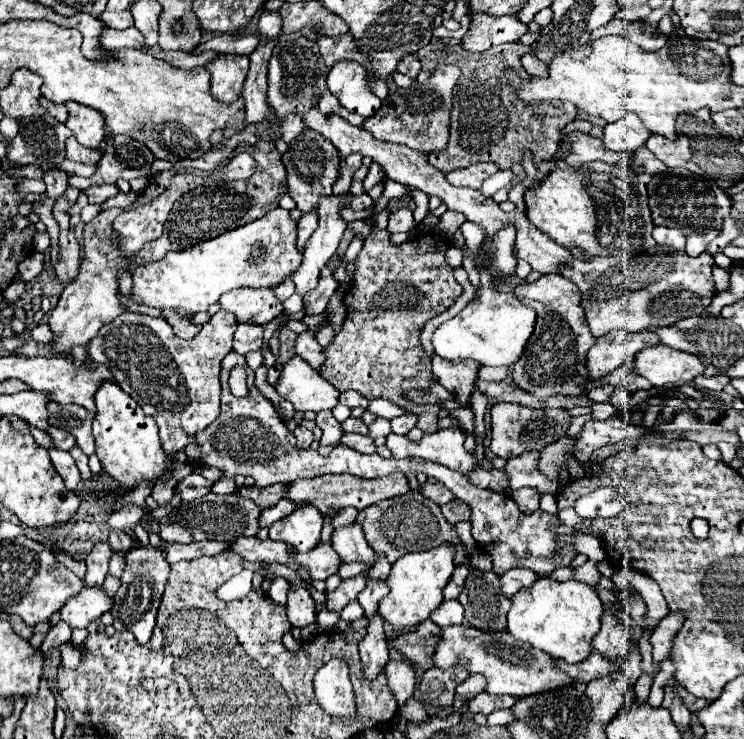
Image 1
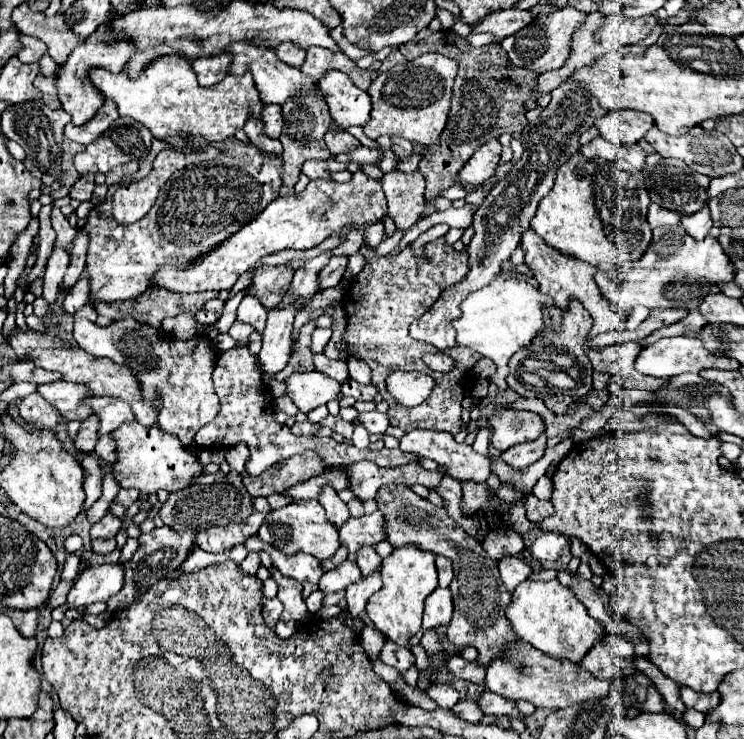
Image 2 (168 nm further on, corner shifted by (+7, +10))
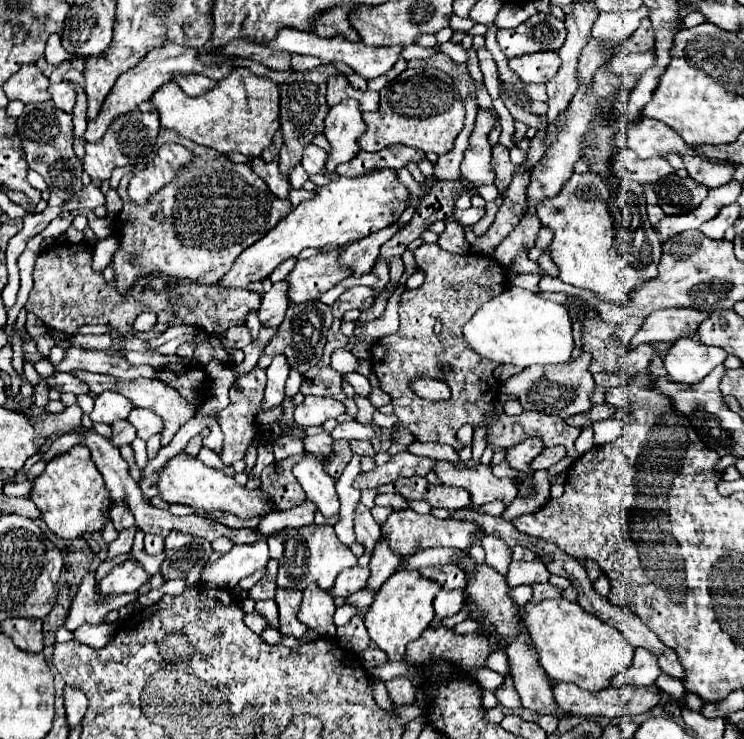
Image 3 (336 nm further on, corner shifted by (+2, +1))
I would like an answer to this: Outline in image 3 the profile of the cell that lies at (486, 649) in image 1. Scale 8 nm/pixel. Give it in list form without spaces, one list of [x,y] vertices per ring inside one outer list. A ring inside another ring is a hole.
[[[556,683],[554,685],[554,699],[560,705],[562,711],[572,713],[572,715],[604,715],[608,719],[618,719],[618,717],[634,717],[642,715],[650,709],[654,709],[660,703],[660,689],[656,685],[648,687],[636,687],[636,685],[624,685],[624,687],[608,687],[598,693],[584,691],[572,683]]]

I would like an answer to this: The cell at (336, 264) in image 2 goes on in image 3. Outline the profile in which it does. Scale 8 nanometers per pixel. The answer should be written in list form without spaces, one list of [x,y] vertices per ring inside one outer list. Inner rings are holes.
[[[394,223],[394,225],[390,225],[390,227],[382,229],[382,231],[378,231],[376,235],[368,235],[366,239],[348,245],[348,247],[342,251],[342,253],[344,253],[344,255],[342,255],[342,263],[354,267],[354,273],[352,273],[354,277],[362,277],[362,275],[370,273],[372,267],[374,267],[374,261],[376,261],[376,257],[378,257],[380,247],[394,235],[394,231],[398,231],[398,229],[402,229],[402,227],[404,227],[404,225]]]

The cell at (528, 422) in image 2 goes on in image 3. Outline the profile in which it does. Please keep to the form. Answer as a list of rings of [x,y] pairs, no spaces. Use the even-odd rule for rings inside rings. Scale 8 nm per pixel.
[[[532,437],[532,439],[526,439],[522,441],[520,445],[516,447],[510,447],[508,453],[506,453],[506,461],[512,469],[520,471],[520,473],[526,473],[526,475],[532,475],[534,471],[530,469],[530,463],[532,459],[544,449],[542,445],[542,439],[540,437]]]

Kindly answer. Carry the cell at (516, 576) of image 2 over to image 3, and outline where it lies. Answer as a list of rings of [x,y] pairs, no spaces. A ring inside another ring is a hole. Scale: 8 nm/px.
[[[540,559],[534,561],[512,561],[508,567],[506,583],[508,587],[518,587],[518,585],[534,585],[534,583],[544,583],[548,581],[550,573],[546,565]]]

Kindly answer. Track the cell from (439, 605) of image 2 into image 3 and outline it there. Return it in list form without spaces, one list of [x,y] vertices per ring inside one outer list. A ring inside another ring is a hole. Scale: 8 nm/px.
[[[454,589],[454,591],[440,591],[434,599],[434,611],[438,617],[450,617],[458,613],[464,607],[464,589]]]

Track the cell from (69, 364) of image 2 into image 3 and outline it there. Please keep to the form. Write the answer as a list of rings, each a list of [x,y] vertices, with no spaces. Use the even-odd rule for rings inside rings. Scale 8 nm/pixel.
[[[76,371],[72,373],[76,377],[80,377],[94,395],[100,395],[102,391],[116,391],[124,397],[128,397],[136,407],[142,407],[142,409],[152,409],[156,411],[162,419],[164,419],[164,431],[162,431],[162,445],[168,445],[172,441],[172,437],[176,435],[176,431],[196,415],[196,409],[172,387],[168,387],[164,381],[152,381],[152,379],[136,379],[136,381],[118,381],[118,379],[110,379],[108,375],[98,375],[98,373],[86,373],[86,371]]]

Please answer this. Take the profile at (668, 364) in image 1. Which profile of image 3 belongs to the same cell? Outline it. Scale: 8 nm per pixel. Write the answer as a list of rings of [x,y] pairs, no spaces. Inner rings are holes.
[[[678,339],[664,355],[668,379],[676,383],[700,383],[714,367],[722,365],[728,353],[720,347],[708,347],[698,339]]]

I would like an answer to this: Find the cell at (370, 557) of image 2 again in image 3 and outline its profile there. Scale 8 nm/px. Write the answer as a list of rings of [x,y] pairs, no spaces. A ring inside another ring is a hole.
[[[358,503],[354,511],[354,531],[356,531],[358,543],[362,543],[368,553],[374,551],[376,539],[380,537],[380,525],[374,521],[370,509],[362,503]]]

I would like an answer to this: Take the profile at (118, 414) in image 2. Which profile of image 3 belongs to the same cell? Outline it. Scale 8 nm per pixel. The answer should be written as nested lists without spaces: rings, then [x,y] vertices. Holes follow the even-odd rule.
[[[134,409],[128,417],[128,421],[136,427],[138,431],[138,437],[140,439],[148,439],[152,437],[154,433],[160,433],[164,429],[164,423],[160,419],[160,415],[156,415],[154,411],[148,411],[148,409]]]

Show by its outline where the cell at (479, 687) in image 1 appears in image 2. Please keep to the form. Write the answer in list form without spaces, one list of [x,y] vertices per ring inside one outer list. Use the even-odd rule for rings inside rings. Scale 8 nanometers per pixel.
[[[383,486],[377,492],[377,504],[383,514],[385,540],[393,548],[417,544],[419,548],[447,556],[453,562],[455,576],[449,588],[453,592],[455,610],[453,620],[447,626],[447,638],[457,648],[475,646],[479,650],[479,664],[491,662],[513,638],[517,638],[505,618],[505,608],[511,602],[511,592],[505,590],[499,578],[497,562],[489,558],[479,540],[467,536],[467,532],[449,518],[445,508],[433,506],[427,498],[417,496],[407,486]]]

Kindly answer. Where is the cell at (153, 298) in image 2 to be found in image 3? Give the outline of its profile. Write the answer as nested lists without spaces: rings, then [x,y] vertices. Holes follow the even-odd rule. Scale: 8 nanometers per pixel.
[[[86,241],[76,245],[62,243],[46,247],[36,259],[38,263],[32,275],[34,289],[26,303],[26,311],[34,313],[48,329],[64,333],[68,337],[78,335],[78,329],[82,325],[92,323],[110,323],[122,335],[126,335],[132,329],[134,319],[144,311],[156,313],[158,317],[154,329],[148,333],[150,337],[162,335],[168,327],[174,327],[174,323],[194,325],[204,329],[210,337],[220,337],[226,329],[234,325],[244,325],[248,313],[258,311],[258,305],[262,301],[260,293],[256,291],[220,287],[218,301],[200,303],[200,291],[208,291],[208,285],[188,283],[188,279],[180,279],[180,287],[168,287],[166,279],[140,279],[140,283],[132,287],[132,295],[120,295],[116,291],[116,283],[104,281],[104,277],[92,269],[92,255],[94,247]]]

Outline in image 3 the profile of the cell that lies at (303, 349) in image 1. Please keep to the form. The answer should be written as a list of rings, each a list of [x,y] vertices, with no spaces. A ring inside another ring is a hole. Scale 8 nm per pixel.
[[[348,373],[348,375],[344,375],[352,385],[354,385],[354,391],[358,393],[358,395],[368,395],[370,391],[372,391],[372,387],[370,387],[370,383],[368,383],[368,379],[364,377],[364,375],[360,375],[360,373]]]

